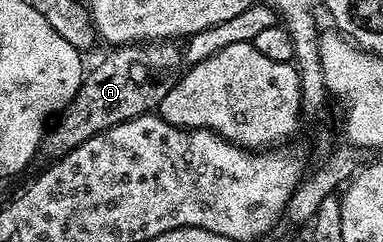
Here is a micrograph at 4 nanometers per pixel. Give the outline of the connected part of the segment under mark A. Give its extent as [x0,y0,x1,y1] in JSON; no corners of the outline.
[38,43,182,159]

